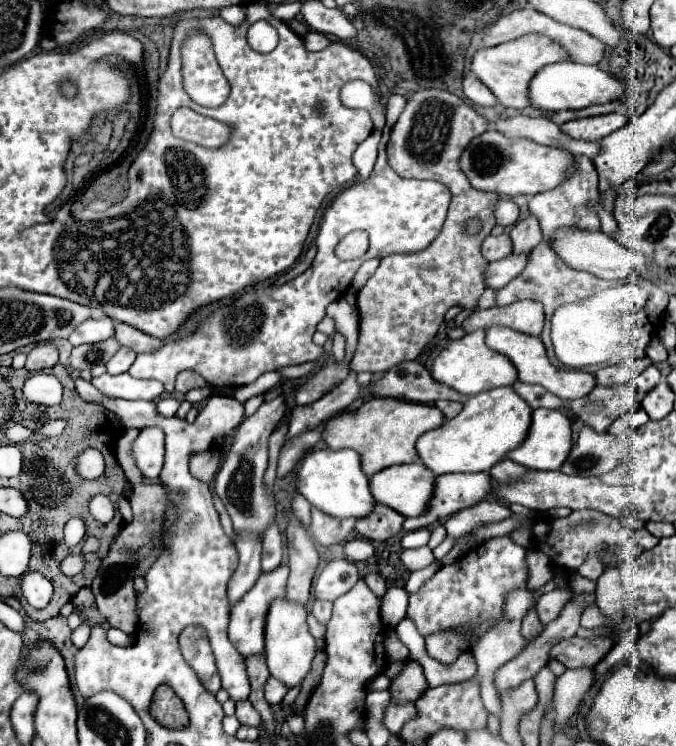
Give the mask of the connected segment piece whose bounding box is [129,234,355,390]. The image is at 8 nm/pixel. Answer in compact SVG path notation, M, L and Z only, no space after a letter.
M337 236L317 238L317 256L309 270L295 280L279 288L259 288L245 292L227 308L215 310L195 334L167 342L159 352L137 354L137 360L129 368L133 378L151 378L163 382L165 390L173 390L175 378L183 370L199 372L209 384L243 386L255 382L261 374L277 370L281 366L293 366L313 362L323 352L315 346L311 336L315 326L325 318L325 308L341 298L349 288L355 272L351 272L351 260L339 260L335 256Z

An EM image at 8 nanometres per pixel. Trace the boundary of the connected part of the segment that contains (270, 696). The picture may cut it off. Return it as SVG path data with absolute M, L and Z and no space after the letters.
M269 676L267 684L265 684L265 698L269 704L281 704L287 692L289 692L289 688L281 680L275 680L273 676Z

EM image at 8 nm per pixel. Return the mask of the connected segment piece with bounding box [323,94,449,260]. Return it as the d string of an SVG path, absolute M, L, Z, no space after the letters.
M391 94L387 100L387 124L382 132L378 157L373 172L371 172L373 178L369 176L367 180L357 182L355 186L349 186L347 190L343 190L343 194L339 194L332 201L323 216L323 224L325 224L325 218L329 218L329 220L333 218L335 226L327 224L325 230L329 230L329 232L339 230L337 232L339 238L349 234L349 230L345 232L347 226L342 226L342 222L351 222L351 232L361 228L369 234L369 250L359 260L369 260L375 256L383 258L383 256L389 256L395 252L423 250L427 244L431 244L431 240L435 240L435 234L441 230L441 224L443 224L449 208L449 188L447 186L443 186L441 182L431 182L431 180L401 178L387 164L385 144L389 140L389 132L391 132L393 124L397 122L397 118L401 116L401 112L405 108L405 102L407 100L401 94Z

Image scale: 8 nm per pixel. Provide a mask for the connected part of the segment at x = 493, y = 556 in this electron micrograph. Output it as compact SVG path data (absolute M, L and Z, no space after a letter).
M511 536L491 538L447 568L439 568L417 592L409 594L407 618L411 618L421 636L439 630L467 626L475 636L487 632L503 616L503 596L509 590L525 588L525 548L515 544Z

